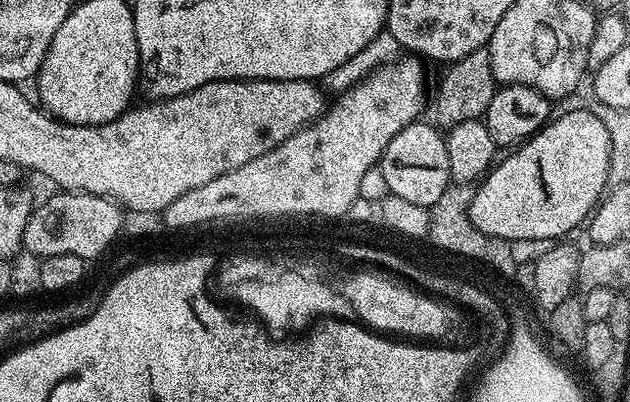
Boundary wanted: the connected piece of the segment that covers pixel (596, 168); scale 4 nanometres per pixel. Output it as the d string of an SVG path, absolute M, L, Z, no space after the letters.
M572 111L567 112L565 116L553 118L545 123L531 139L524 140L508 154L512 153L513 155L506 156L504 160L501 158L483 176L479 186L473 190L468 217L472 226L483 235L506 240L516 238L563 240L571 236L568 234L580 222L581 226L591 216L609 186L610 136L606 127L588 111Z

